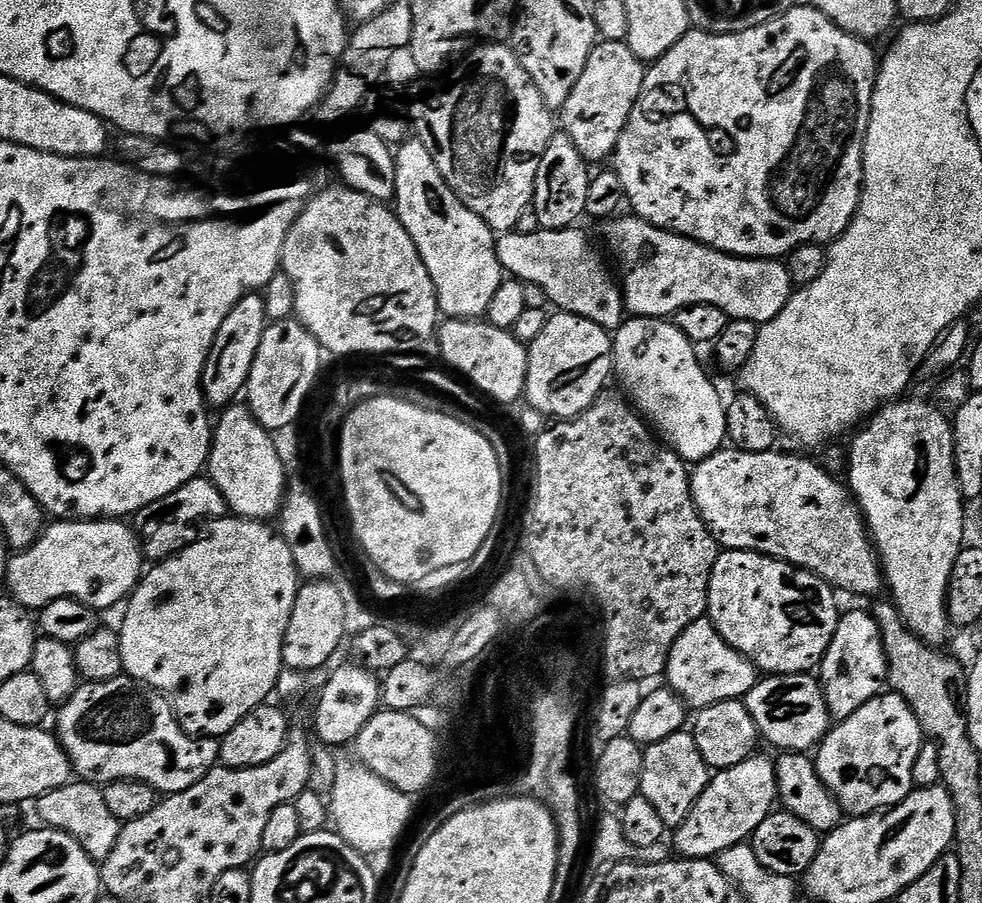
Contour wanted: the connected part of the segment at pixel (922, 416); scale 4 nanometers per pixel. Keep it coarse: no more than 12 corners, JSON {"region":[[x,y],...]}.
{"region":[[901,398],[846,484],[891,603],[944,646],[965,547],[952,420]]}

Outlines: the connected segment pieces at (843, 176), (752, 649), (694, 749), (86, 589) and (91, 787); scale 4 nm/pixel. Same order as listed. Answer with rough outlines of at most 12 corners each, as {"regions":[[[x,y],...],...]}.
{"regions":[[[811,6],[645,71],[631,211],[750,260],[836,240],[878,56]],[[724,550],[707,619],[761,673],[819,669],[831,584]],[[691,731],[644,748],[640,795],[675,830],[709,779]],[[123,519],[49,523],[9,559],[29,610],[123,605],[146,564]],[[70,782],[34,801],[41,825],[91,860],[110,858],[122,822],[103,787]]]}

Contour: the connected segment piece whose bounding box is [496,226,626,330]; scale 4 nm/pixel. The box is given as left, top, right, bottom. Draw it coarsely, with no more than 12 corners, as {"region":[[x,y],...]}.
{"region":[[573,226],[505,232],[509,277],[549,305],[615,330],[626,319],[587,234]]}

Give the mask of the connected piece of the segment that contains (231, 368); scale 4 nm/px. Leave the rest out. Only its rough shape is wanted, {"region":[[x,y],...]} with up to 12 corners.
{"region":[[264,297],[226,314],[204,367],[204,398],[245,391],[267,320]]}

